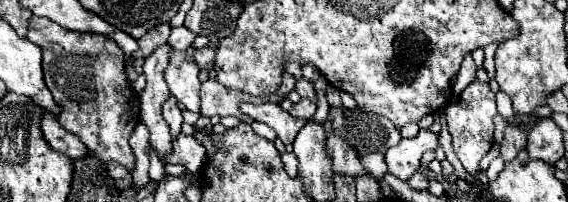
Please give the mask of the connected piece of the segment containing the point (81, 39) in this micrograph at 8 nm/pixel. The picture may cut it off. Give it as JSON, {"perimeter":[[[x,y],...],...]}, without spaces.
{"perimeter":[[[32,17],[28,35],[42,49],[44,81],[60,107],[58,123],[82,139],[82,143],[102,163],[118,163],[134,171],[134,153],[130,149],[130,135],[138,125],[138,93],[132,91],[126,71],[124,55],[116,41],[98,33],[68,31],[48,17]]]}

